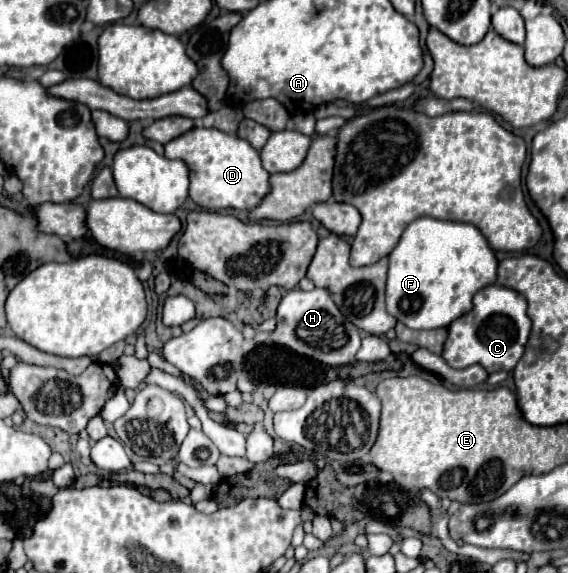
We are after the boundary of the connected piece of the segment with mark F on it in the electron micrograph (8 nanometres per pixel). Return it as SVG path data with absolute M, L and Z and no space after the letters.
M420 217L412 221L402 233L398 245L390 253L390 269L388 269L388 285L386 285L386 309L392 317L404 323L410 329L440 329L448 327L454 319L462 317L472 309L472 297L496 283L498 259L488 245L486 237L480 233L476 225L456 223L456 221L440 221L432 217Z

